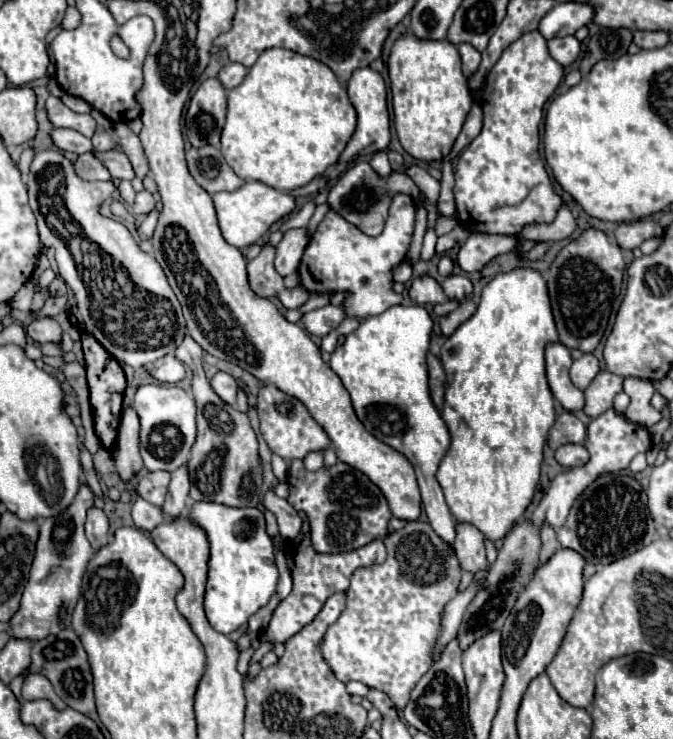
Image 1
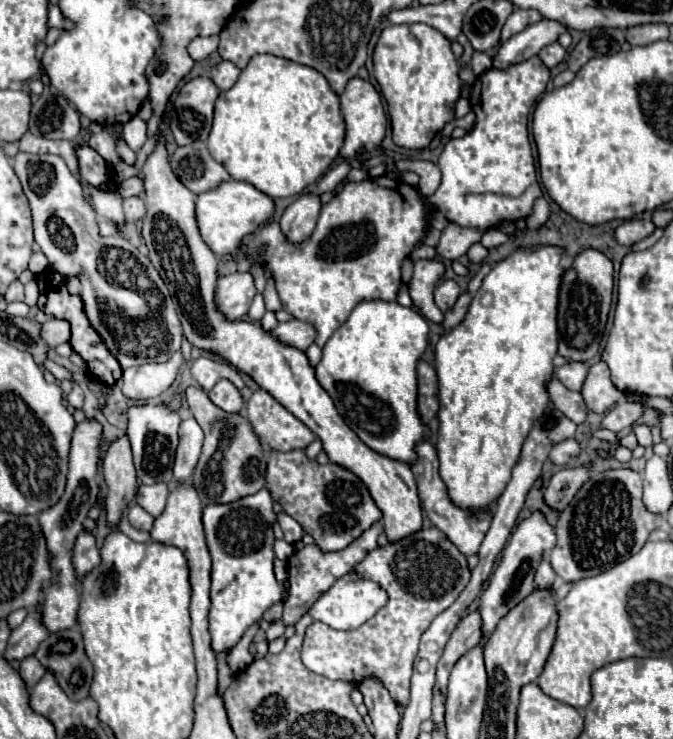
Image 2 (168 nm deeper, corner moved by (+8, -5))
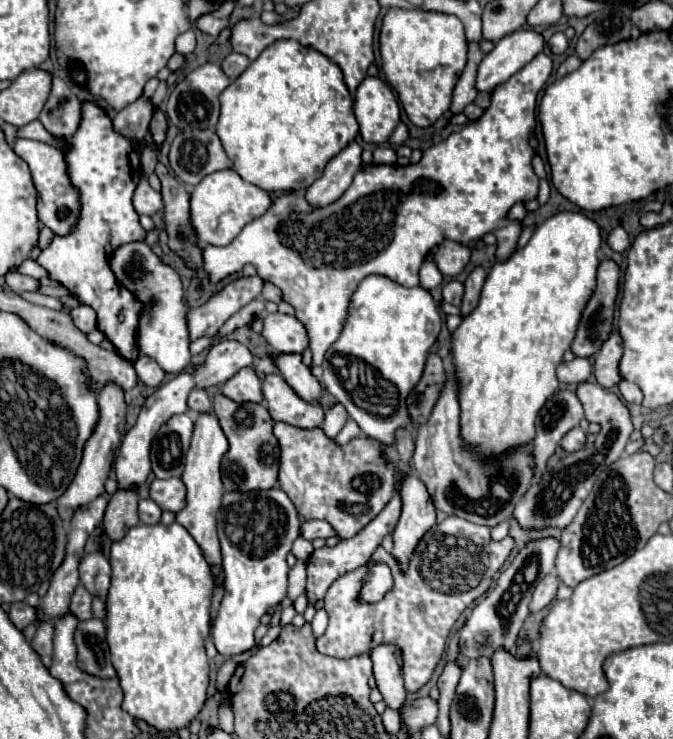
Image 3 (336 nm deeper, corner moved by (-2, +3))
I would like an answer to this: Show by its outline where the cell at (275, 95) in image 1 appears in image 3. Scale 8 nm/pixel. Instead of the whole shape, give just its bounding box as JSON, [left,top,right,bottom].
[216,40,358,190]

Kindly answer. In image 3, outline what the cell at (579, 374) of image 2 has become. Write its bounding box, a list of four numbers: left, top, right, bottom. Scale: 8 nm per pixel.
[556,358,592,384]

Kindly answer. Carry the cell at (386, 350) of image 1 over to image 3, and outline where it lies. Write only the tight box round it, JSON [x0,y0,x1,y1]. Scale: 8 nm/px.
[322,274,442,446]

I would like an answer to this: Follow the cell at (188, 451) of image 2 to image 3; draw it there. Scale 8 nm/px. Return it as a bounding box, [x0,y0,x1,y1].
[188,388,212,412]

